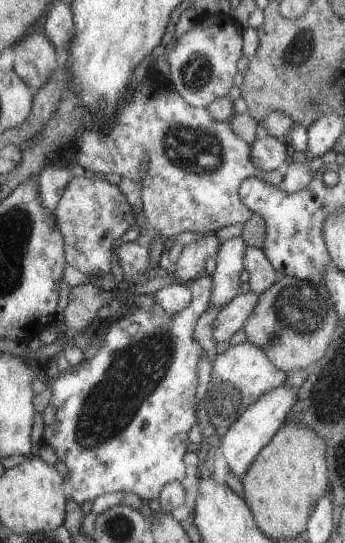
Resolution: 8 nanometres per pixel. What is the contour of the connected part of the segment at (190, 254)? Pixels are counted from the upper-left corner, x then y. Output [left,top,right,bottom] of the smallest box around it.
[174,234,221,284]

